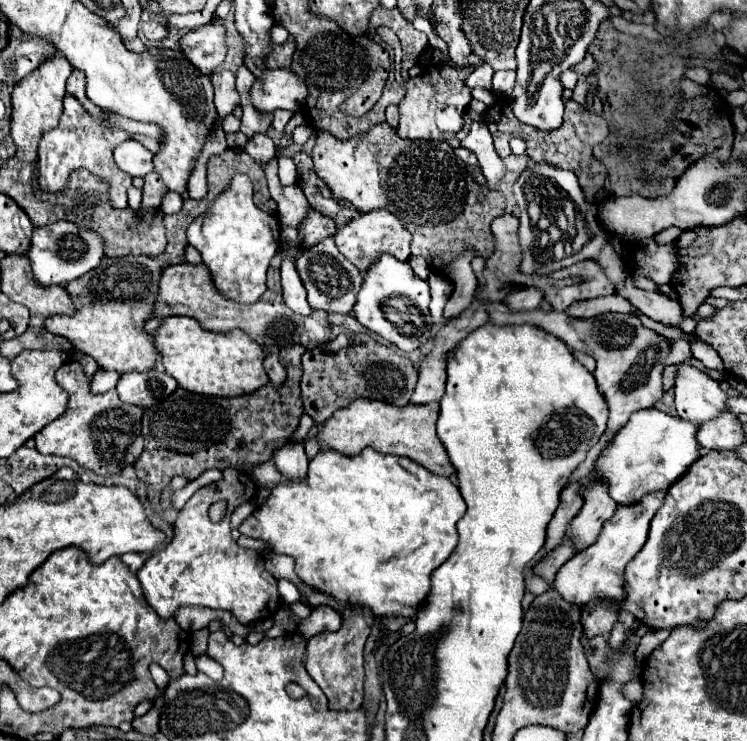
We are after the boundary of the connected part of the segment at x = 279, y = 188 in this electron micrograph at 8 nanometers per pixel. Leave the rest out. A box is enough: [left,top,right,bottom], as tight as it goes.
[264,158,310,228]

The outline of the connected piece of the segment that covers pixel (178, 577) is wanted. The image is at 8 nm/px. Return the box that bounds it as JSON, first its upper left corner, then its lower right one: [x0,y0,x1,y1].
[136,468,282,626]

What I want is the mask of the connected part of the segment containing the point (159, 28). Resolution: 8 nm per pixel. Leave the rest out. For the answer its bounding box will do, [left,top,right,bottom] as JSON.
[142,20,168,40]

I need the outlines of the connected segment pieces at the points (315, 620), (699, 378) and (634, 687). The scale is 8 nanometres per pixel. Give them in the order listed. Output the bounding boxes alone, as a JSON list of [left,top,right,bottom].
[[296,606,342,638],[676,364,730,422],[624,682,642,704]]

